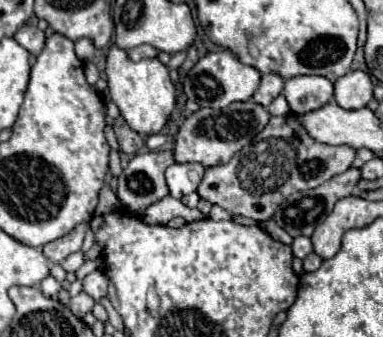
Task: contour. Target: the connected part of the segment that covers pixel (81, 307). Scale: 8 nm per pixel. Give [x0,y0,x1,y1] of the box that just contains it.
[70,292,96,318]

